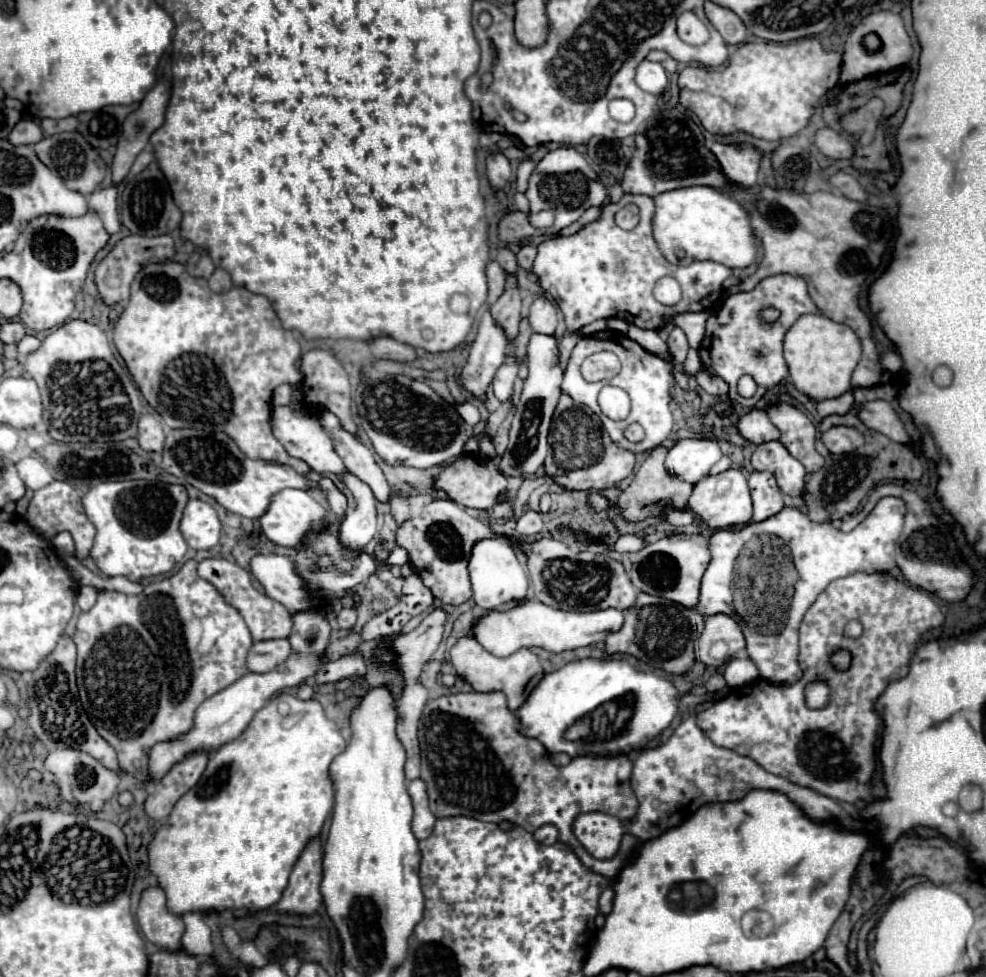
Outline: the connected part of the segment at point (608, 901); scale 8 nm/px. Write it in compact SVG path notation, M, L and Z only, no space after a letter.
M608 885L600 897L600 913L608 915L612 911L612 905L614 905L614 889L612 885Z

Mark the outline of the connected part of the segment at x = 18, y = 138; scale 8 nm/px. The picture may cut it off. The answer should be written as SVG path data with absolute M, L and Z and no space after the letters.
M22 119L22 121L12 129L8 141L10 141L12 145L34 145L34 143L38 143L42 137L44 137L44 135L42 135L42 129L40 129L40 125L38 125L36 121L32 121L32 119Z

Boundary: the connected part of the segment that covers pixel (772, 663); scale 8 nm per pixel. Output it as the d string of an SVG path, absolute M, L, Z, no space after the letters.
M884 497L878 501L874 511L850 533L842 533L834 529L830 523L814 523L800 509L784 507L778 515L762 521L748 523L736 531L714 531L710 537L710 565L702 577L700 601L696 609L708 617L716 613L730 615L742 629L746 637L746 651L752 661L756 661L760 669L760 677L774 683L790 683L802 677L802 671L796 663L798 659L798 627L808 611L808 607L816 601L816 597L830 585L830 581L848 577L854 573L880 573L882 569L896 567L894 547L898 533L904 523L904 501L896 497Z

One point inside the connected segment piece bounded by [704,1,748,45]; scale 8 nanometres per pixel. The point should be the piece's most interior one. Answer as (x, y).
(730, 26)

